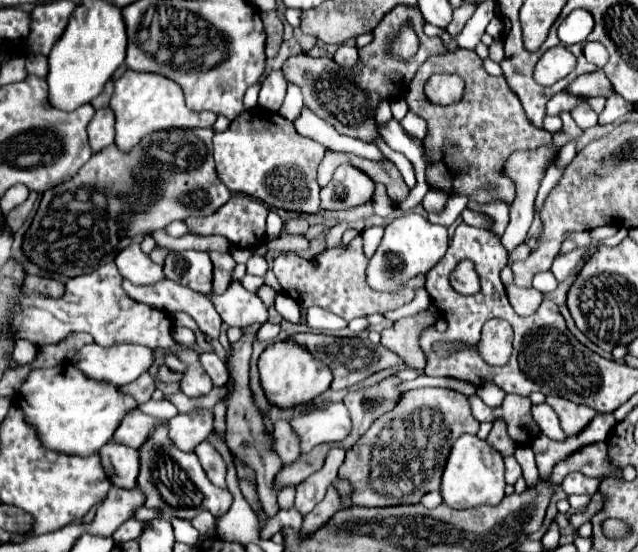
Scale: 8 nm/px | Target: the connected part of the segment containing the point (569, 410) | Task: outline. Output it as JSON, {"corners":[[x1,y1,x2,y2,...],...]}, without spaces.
{"corners":[[547,395,545,401,557,413,565,435,575,435,579,429,583,429,583,425,587,425,587,421,591,421,591,417,595,417,595,411,591,407,575,405,573,401,567,401,555,395]]}

